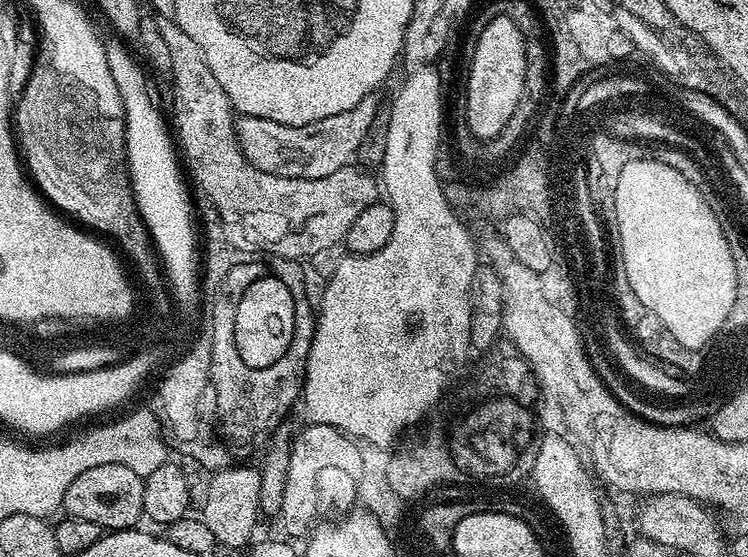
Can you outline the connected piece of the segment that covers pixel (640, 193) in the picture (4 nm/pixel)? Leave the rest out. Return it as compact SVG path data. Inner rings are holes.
M668 164L622 166L617 186L617 220L626 275L638 302L644 304L652 314L657 315L683 346L703 349L710 345L720 332L723 323L726 322L728 304L732 304L732 256L728 256L728 248L724 248L724 236L720 236L720 228L716 228L716 220L708 216L708 208L704 208L700 195L697 195L691 186L684 184L684 180L681 180L681 173L674 171Z

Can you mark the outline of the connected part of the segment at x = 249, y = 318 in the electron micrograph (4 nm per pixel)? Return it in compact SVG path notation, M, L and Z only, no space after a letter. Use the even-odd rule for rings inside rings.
M273 274L260 276L246 290L234 319L234 342L243 362L252 367L266 367L285 353L294 332L295 298L290 288Z

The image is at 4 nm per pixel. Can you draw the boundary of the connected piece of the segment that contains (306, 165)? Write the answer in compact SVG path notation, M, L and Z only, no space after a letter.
M379 91L371 92L358 106L350 106L350 110L342 110L342 114L330 114L305 124L283 124L270 122L270 118L237 115L236 141L244 157L258 166L258 170L266 170L266 174L307 180L326 178L326 174L334 174L334 170L349 167L356 160L356 151L362 146L362 138L366 138L366 130L376 123L381 111L380 95Z

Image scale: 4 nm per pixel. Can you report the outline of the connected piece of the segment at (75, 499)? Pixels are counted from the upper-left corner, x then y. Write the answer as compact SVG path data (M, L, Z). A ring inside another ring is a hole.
M94 466L94 470L86 470L70 482L70 490L66 490L63 511L74 518L87 518L89 522L98 522L102 530L132 530L144 516L142 506L142 490L144 477L134 474L134 470L126 466Z

